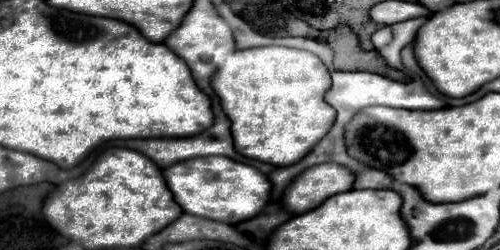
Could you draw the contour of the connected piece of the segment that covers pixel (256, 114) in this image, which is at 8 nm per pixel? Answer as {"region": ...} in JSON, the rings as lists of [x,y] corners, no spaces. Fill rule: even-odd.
{"region":[[[283,46],[237,50],[217,68],[211,84],[231,120],[235,150],[251,160],[273,166],[297,164],[335,120],[335,110],[325,102],[331,74],[313,52]]]}

